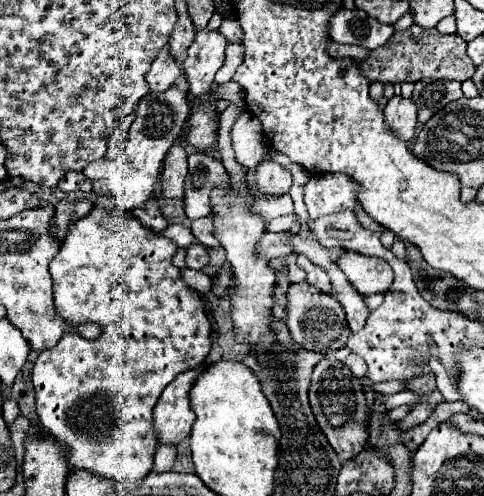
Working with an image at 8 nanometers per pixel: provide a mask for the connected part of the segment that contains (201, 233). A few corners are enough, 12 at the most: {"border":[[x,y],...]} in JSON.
{"border":[[214,218],[192,222],[192,234],[204,246],[218,248]]}

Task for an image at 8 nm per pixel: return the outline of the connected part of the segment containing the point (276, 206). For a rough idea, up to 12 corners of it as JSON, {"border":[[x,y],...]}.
{"border":[[257,197],[251,212],[272,220],[294,214],[292,198]]}

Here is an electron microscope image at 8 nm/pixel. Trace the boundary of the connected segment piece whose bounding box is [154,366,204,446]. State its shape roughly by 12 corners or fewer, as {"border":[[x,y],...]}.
{"border":[[204,366],[178,374],[154,408],[160,444],[176,446],[196,420],[188,390]]}

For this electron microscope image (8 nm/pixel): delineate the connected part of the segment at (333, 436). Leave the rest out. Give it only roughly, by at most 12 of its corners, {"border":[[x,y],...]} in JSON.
{"border":[[336,360],[312,372],[310,406],[330,446],[368,440],[360,380]]}

